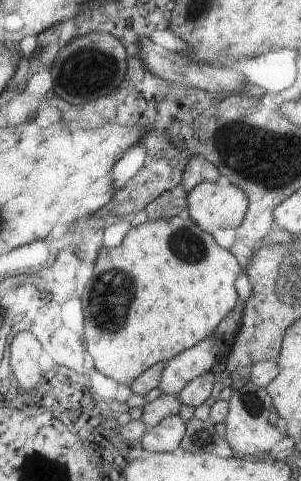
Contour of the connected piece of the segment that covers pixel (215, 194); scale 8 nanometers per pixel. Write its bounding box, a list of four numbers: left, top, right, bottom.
[186,182,248,234]

